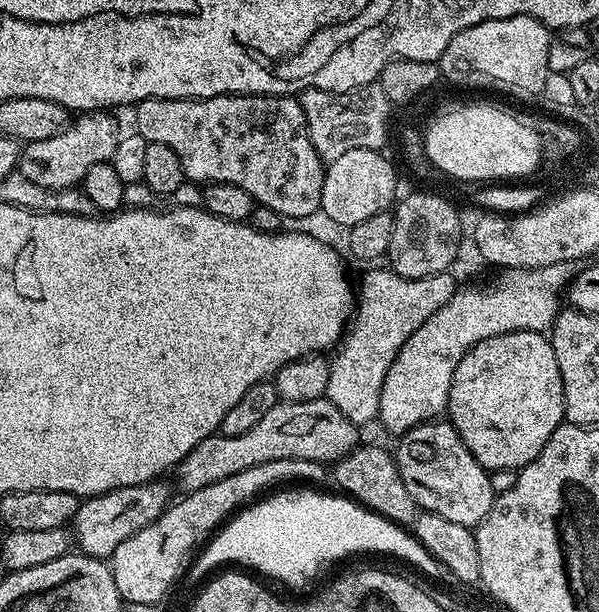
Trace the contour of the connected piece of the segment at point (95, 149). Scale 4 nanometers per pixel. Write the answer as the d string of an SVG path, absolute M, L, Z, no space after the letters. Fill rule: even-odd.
M81 112L76 115L66 125L64 130L60 130L55 136L47 140L35 140L26 142L21 146L21 158L17 162L17 170L27 176L27 180L32 180L34 184L39 184L39 188L48 190L72 190L80 187L83 176L87 176L87 168L92 168L94 164L100 162L112 162L115 156L115 144L121 139L122 131L117 130L117 122L109 112Z

